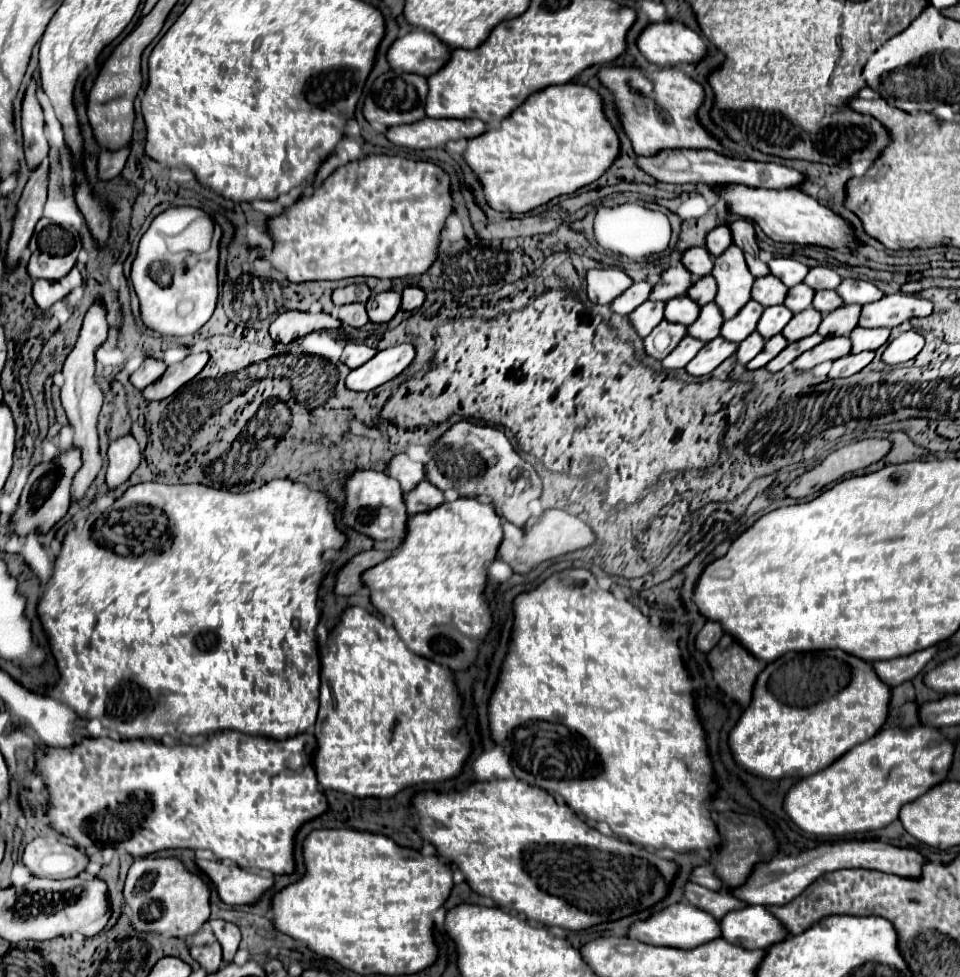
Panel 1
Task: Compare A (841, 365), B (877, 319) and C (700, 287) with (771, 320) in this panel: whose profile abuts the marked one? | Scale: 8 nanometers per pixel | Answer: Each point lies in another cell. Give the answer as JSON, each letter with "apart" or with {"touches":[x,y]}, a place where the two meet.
{"A":"apart","B":"apart","C":"apart"}

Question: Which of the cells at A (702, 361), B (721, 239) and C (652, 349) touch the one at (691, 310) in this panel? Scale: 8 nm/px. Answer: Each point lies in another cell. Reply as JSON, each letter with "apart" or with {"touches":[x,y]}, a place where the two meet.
{"A":"apart","B":"apart","C":{"touches":[675,322]}}

